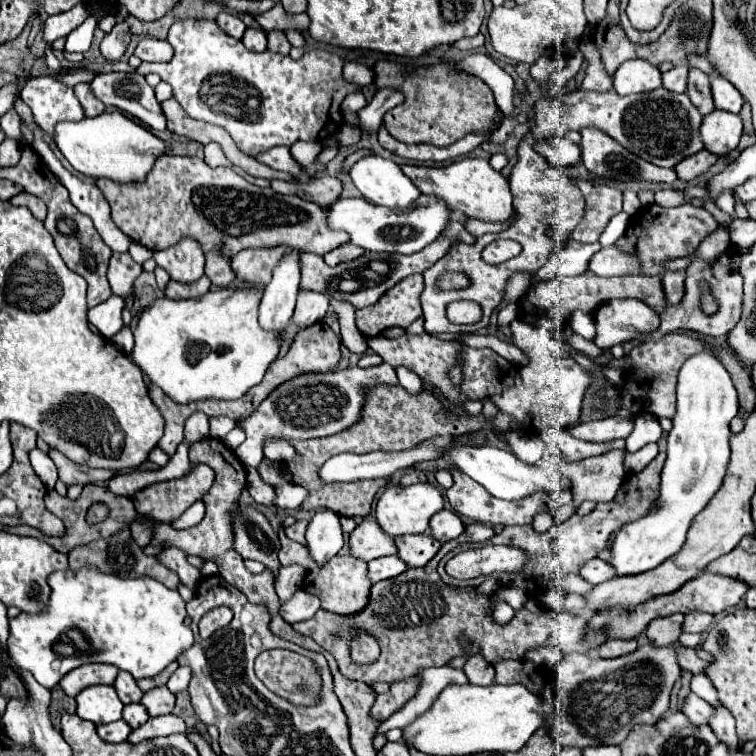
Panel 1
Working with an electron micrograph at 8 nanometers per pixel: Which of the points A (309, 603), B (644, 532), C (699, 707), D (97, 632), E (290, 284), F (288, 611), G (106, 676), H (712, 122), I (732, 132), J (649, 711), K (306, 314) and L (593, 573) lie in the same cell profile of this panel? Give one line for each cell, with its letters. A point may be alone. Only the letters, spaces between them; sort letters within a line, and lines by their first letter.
A F
B
C
D
E
G
H I
J
K
L

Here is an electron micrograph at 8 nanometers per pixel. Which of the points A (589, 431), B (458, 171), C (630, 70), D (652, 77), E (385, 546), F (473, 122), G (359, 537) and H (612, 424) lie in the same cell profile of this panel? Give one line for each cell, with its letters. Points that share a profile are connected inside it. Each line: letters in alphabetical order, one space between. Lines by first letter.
A H
B
C D
E G
F

